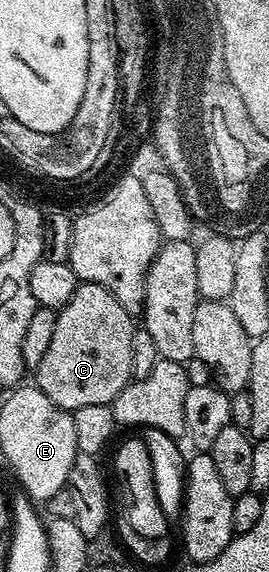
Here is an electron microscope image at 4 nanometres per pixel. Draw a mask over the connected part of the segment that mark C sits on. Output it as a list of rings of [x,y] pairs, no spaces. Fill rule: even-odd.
[[[80,282],[74,296],[60,309],[54,324],[54,336],[50,340],[50,349],[42,356],[42,364],[34,367],[35,385],[51,402],[69,412],[86,404],[110,404],[133,381],[130,344],[134,344],[134,318],[128,313],[106,288],[93,282]]]

